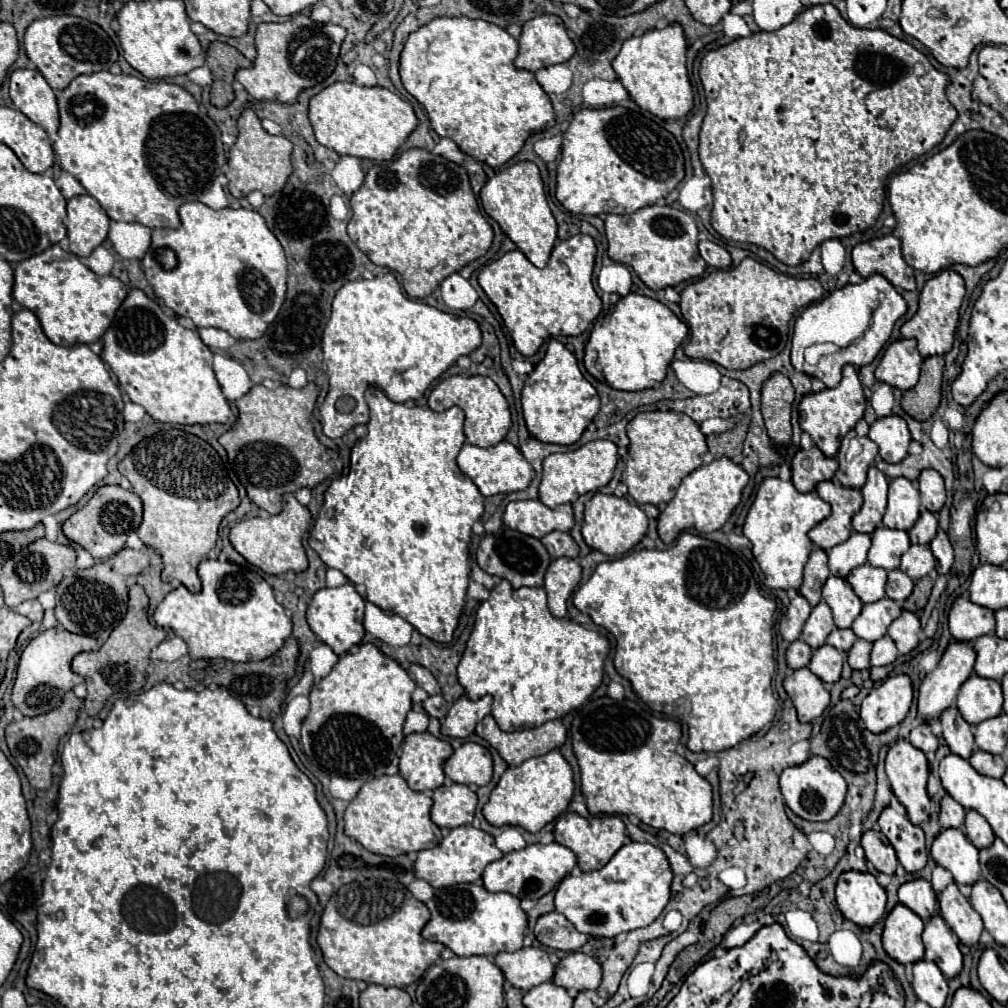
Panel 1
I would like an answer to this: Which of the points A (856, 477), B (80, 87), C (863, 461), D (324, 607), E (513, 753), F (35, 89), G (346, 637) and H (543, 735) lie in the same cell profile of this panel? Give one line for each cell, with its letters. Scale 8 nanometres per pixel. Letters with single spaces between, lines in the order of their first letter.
A C
B
D G
E H
F

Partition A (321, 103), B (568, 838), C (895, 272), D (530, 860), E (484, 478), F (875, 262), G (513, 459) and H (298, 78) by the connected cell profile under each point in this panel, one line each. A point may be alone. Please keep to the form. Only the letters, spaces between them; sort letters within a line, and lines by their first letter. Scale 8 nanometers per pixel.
A
B
C F
D
E G
H

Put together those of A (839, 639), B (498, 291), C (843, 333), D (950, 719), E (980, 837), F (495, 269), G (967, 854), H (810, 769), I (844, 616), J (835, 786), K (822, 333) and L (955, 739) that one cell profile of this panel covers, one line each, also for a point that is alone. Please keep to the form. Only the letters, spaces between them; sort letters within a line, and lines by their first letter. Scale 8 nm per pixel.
A
B F
C K
D L
E
G
H J
I

